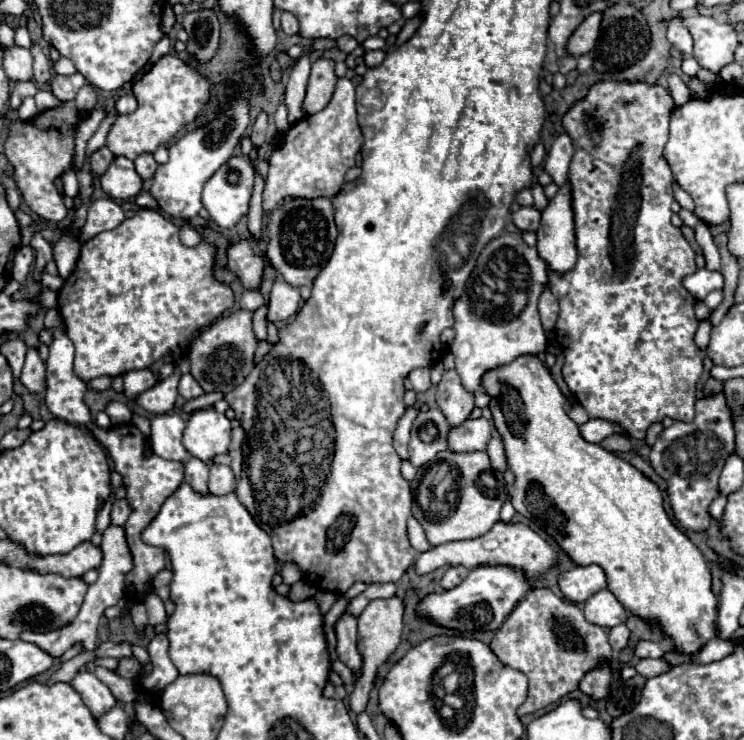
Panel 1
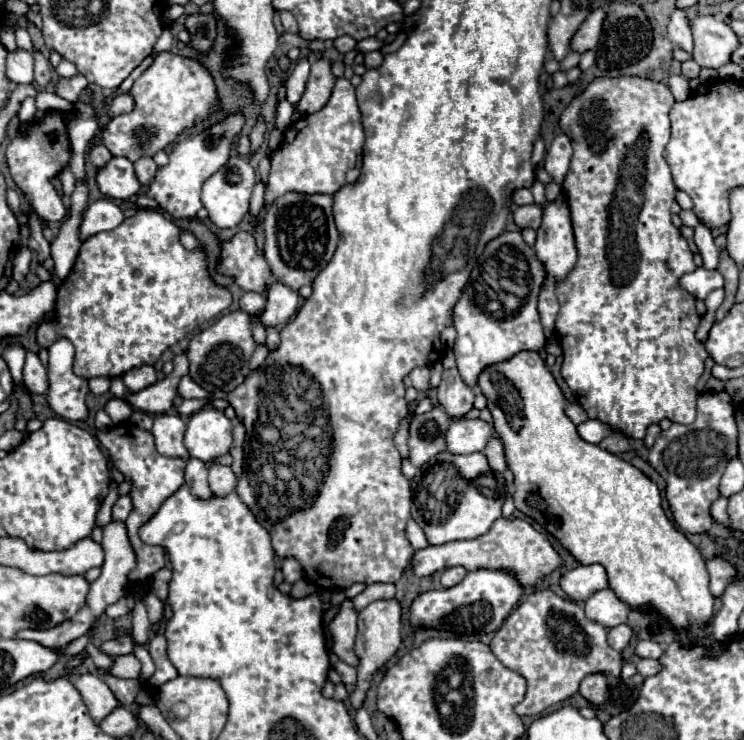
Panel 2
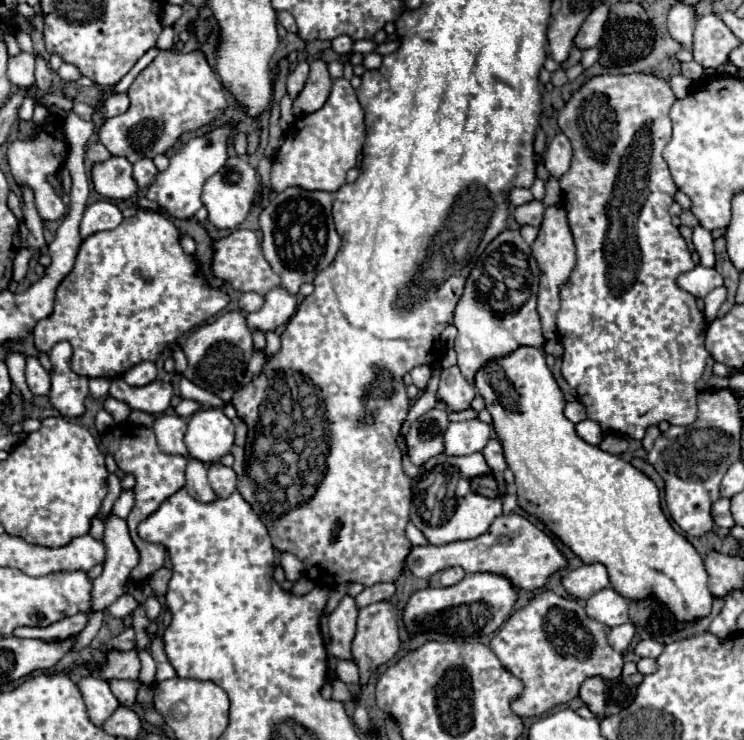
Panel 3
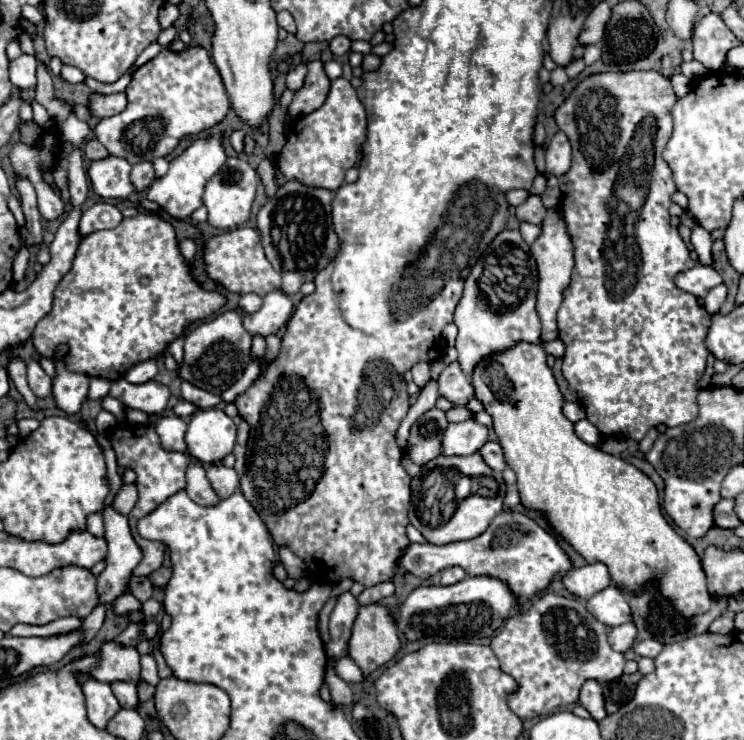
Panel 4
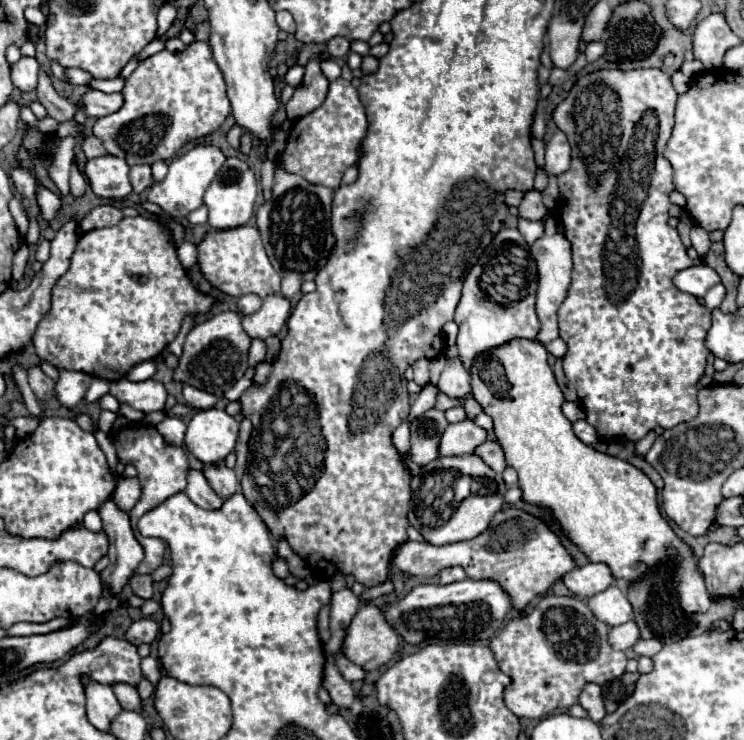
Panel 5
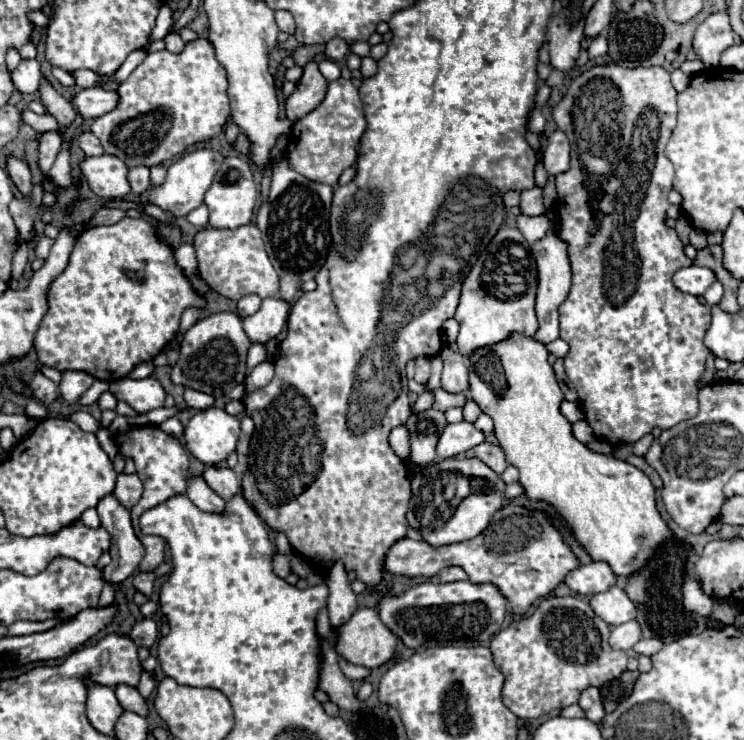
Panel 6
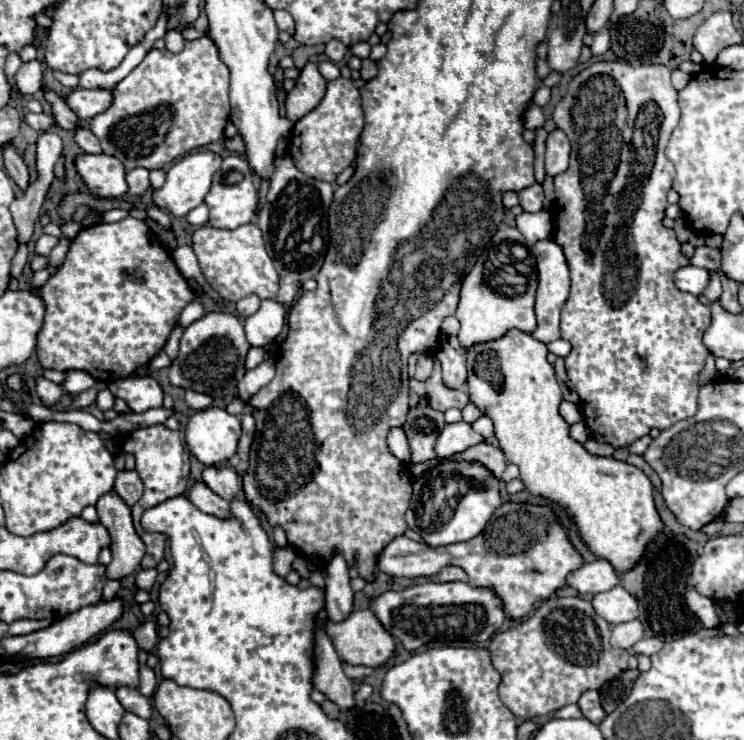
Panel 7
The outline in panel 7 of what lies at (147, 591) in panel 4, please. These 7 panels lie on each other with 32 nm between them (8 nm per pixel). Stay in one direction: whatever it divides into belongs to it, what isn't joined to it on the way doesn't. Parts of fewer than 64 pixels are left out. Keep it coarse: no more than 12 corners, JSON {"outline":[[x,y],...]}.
{"outline":[[156,568],[142,569],[135,576],[135,585],[150,592],[158,572]]}

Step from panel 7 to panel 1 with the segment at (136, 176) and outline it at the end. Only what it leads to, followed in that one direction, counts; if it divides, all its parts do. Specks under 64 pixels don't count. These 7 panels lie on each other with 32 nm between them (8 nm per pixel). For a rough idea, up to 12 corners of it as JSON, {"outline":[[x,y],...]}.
{"outline":[[150,152],[134,160],[142,180],[152,178],[158,164]]}

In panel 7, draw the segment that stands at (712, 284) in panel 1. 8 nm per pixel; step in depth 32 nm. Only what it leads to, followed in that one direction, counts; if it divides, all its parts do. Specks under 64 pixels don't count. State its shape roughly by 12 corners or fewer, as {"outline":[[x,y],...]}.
{"outline":[[688,265],[676,272],[682,292],[700,296],[710,282],[707,269]]}

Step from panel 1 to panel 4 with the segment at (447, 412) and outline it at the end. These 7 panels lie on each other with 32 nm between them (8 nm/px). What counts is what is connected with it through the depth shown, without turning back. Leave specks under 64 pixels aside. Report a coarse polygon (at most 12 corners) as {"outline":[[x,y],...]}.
{"outline":[[458,362],[438,378],[440,396],[452,406],[474,398],[470,376]]}

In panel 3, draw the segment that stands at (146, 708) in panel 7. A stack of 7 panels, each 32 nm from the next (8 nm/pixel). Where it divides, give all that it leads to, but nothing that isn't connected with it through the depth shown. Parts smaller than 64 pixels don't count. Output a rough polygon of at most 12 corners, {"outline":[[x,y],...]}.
{"outline":[[108,680],[122,706],[136,702],[140,680]]}

